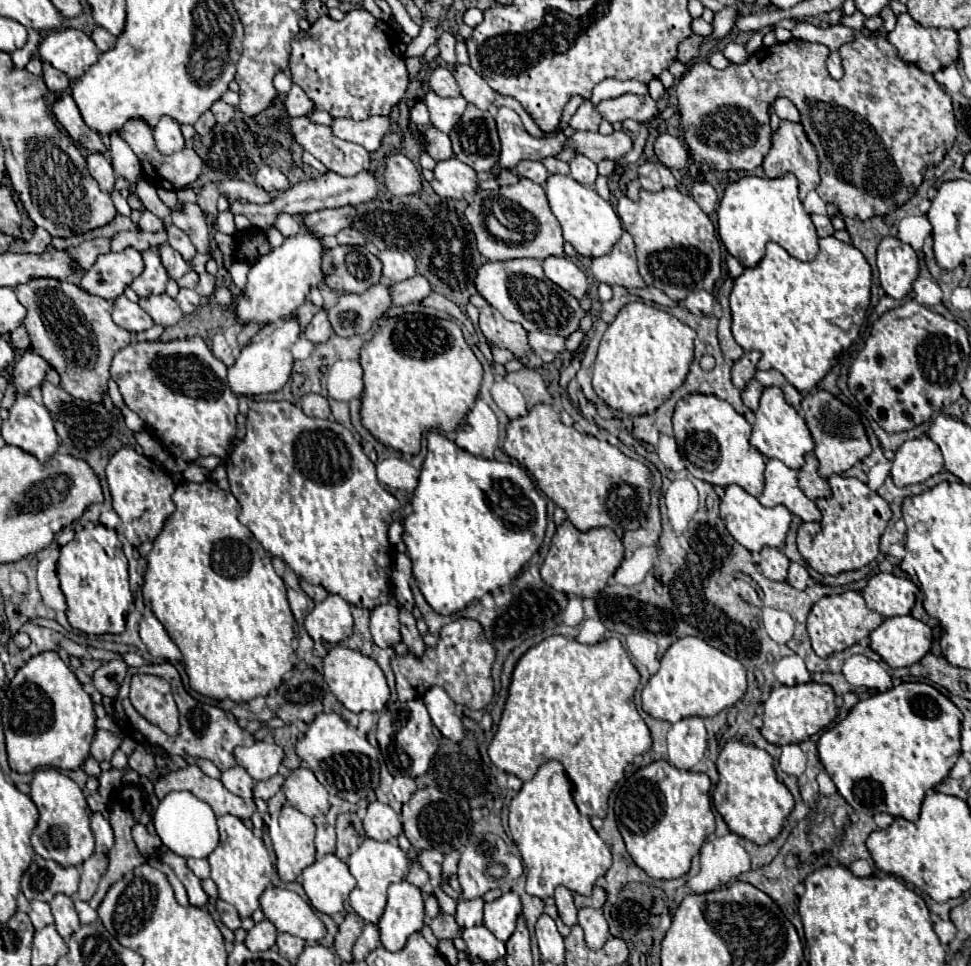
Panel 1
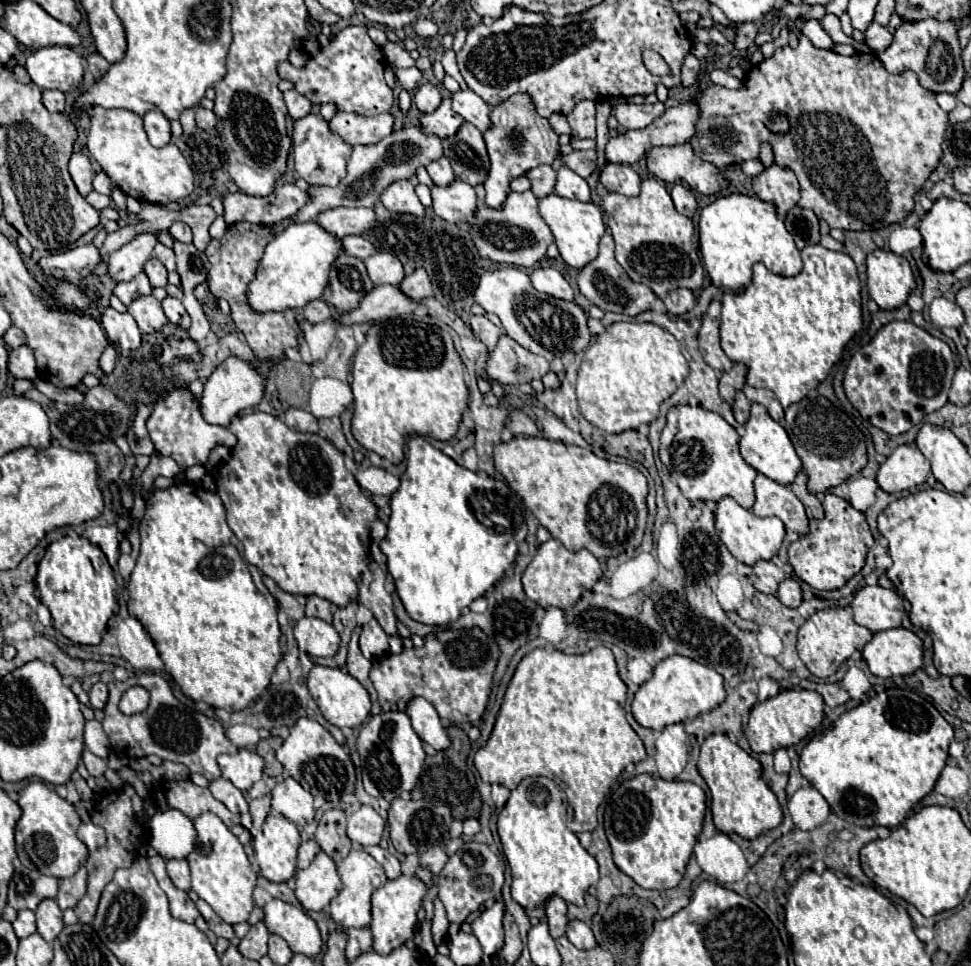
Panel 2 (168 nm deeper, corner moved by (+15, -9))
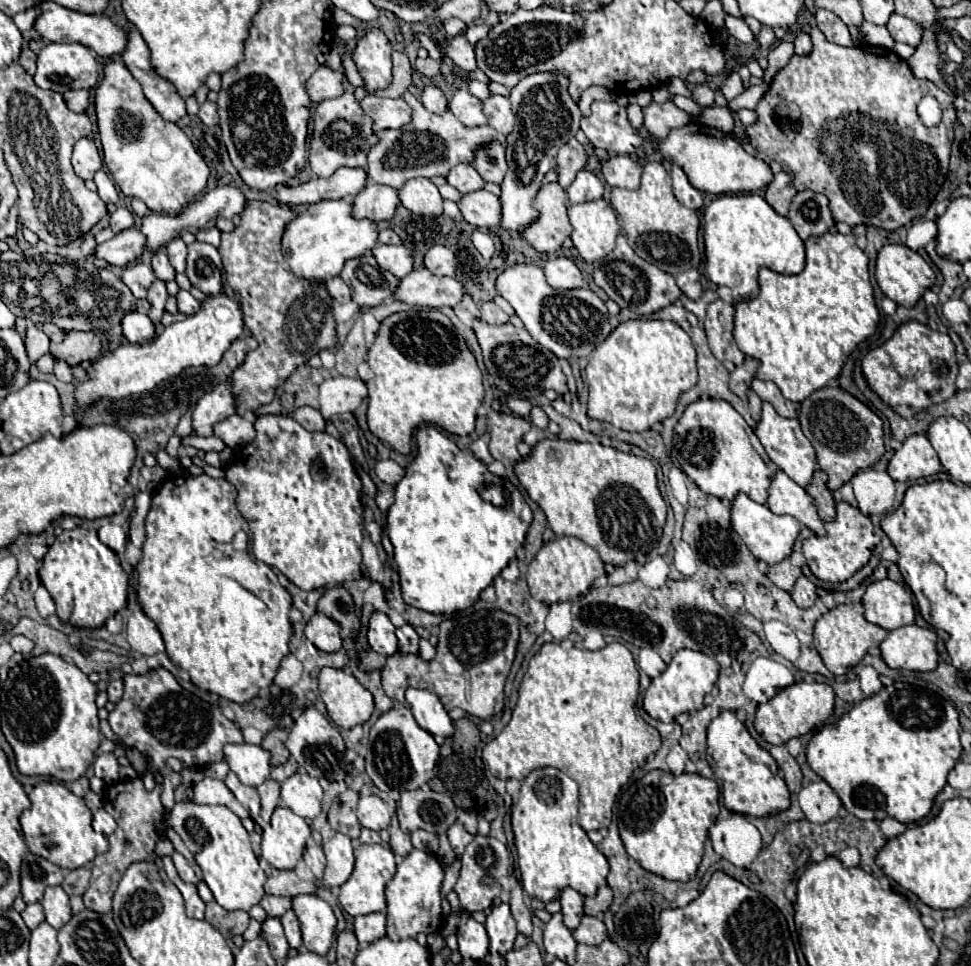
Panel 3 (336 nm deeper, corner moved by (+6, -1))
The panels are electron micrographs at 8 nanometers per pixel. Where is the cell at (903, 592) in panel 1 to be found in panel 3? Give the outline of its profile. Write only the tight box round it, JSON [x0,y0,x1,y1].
[863,579,915,631]

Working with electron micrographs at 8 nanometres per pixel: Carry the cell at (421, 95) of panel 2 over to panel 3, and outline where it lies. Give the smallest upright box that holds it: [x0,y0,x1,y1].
[421,87,447,115]

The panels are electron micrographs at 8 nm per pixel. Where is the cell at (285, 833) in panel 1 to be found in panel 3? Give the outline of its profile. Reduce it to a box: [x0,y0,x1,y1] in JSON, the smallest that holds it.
[261,807,311,869]

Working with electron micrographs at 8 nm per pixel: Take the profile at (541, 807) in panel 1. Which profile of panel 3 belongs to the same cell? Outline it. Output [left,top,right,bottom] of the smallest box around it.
[511,767,609,903]

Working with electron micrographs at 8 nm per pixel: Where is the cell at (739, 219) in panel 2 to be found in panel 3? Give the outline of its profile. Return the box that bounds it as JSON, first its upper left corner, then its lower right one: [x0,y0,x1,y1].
[703,193,805,301]

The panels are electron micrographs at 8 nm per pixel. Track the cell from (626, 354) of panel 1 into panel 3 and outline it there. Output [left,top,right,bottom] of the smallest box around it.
[587,319,695,431]

